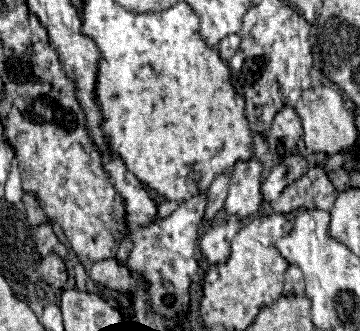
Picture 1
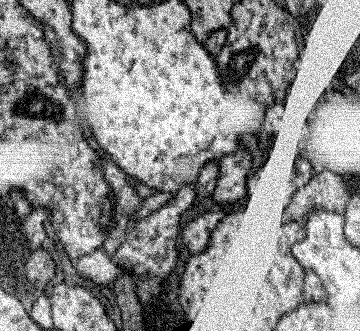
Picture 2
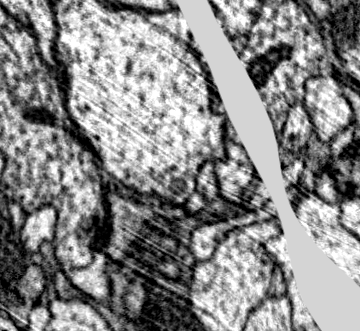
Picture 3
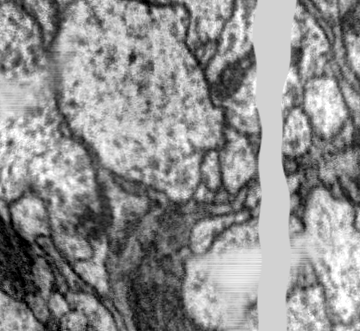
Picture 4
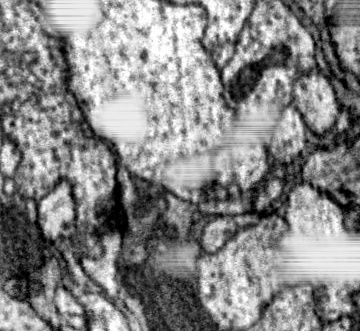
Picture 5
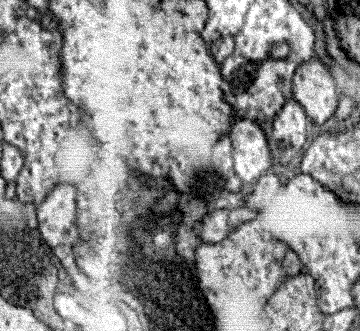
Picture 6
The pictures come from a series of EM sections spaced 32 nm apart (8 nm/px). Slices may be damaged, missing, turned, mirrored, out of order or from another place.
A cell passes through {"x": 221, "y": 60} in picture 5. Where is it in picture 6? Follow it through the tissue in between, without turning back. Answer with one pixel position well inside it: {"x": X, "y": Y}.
{"x": 223, "y": 47}

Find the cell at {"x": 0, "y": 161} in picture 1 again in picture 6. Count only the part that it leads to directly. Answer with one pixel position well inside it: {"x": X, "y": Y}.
{"x": 12, "y": 162}

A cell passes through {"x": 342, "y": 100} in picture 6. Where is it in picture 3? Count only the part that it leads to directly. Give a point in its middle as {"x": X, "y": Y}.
{"x": 343, "y": 142}

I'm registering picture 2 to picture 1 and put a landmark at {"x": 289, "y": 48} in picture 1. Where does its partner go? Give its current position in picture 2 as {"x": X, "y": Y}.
{"x": 273, "y": 41}

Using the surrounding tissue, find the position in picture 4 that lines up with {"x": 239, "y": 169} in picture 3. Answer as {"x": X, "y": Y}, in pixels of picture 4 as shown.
{"x": 241, "y": 163}

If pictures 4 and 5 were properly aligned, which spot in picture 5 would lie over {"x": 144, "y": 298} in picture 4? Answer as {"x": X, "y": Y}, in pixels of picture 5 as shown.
{"x": 159, "y": 298}

